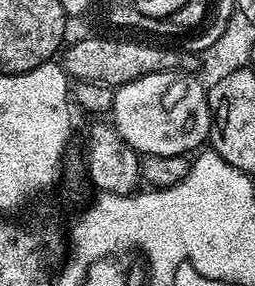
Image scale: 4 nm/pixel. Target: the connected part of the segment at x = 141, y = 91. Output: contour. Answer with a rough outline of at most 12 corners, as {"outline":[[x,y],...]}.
{"outline":[[188,71],[116,88],[111,122],[142,156],[196,152],[209,96]]}

